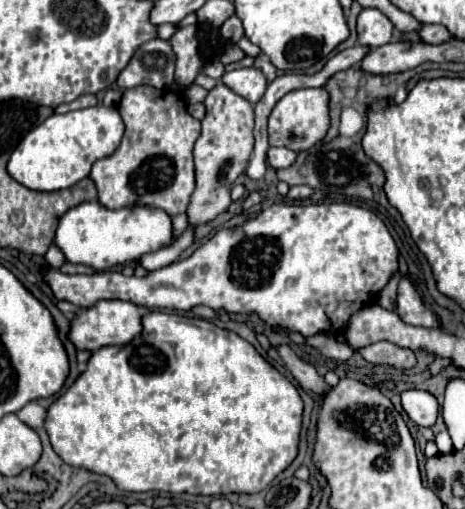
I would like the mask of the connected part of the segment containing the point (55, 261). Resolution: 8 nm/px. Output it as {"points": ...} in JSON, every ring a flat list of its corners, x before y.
{"points":[[51,245,51,247,47,249,47,253,45,253,43,259,45,259,47,265,53,267,53,269,59,269,59,267,65,263,65,257,63,257,63,253,57,249,57,245]]}

